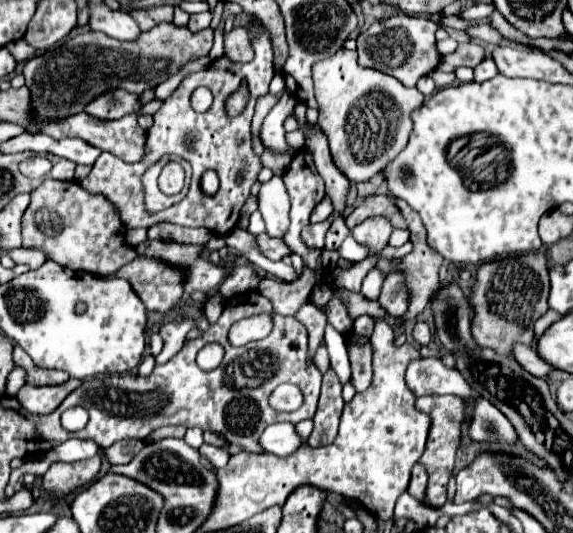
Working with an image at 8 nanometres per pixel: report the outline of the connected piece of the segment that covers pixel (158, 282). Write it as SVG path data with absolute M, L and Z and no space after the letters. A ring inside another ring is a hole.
M137 257L111 277L123 277L129 281L147 311L167 313L179 303L183 295L183 273L171 269L159 259Z

